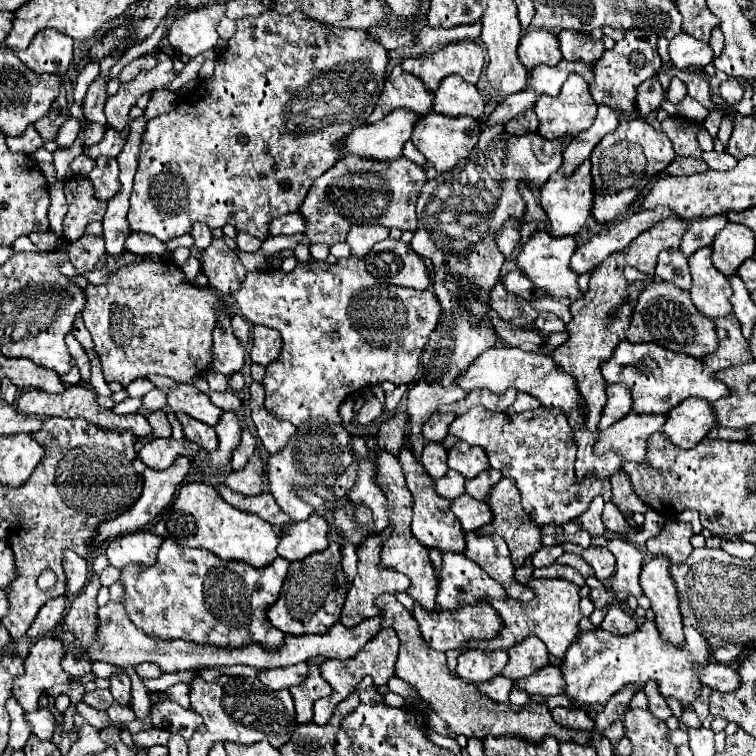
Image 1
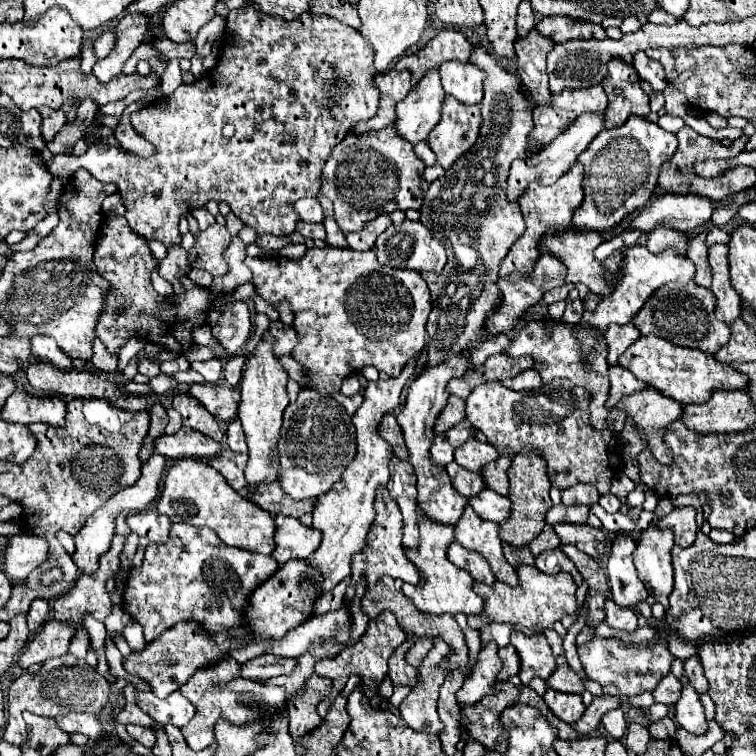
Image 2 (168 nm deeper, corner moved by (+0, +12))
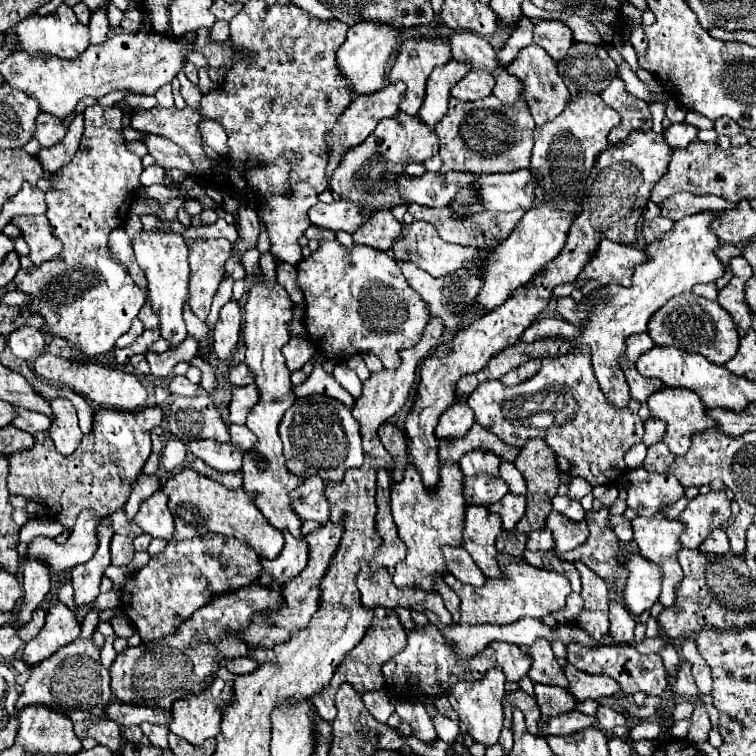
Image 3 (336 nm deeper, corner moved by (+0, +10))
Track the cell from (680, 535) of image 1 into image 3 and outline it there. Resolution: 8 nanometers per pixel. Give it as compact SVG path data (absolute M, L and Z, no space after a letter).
M712 490L706 496L698 494L688 502L686 510L678 520L686 524L686 530L680 536L684 548L698 548L710 534L710 530L722 526L732 516L730 500L722 490Z

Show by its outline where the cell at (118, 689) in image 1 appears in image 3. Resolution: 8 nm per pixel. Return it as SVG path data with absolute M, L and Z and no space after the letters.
M140 724L142 732L150 738L150 742L158 748L168 748L168 726L156 726L156 724Z

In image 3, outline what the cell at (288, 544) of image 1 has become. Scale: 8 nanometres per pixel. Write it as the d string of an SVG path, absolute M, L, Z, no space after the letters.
M286 534L286 544L278 558L266 560L262 558L262 574L258 576L258 584L270 586L272 582L276 584L286 584L290 578L300 574L300 570L306 566L308 560L308 544L300 538L296 540L292 534Z

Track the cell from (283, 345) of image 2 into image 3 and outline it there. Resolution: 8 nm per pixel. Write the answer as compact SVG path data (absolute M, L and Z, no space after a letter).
M292 336L290 342L282 348L282 354L286 358L288 370L294 372L294 370L300 370L314 356L314 346L312 346L312 342L308 342L300 336Z

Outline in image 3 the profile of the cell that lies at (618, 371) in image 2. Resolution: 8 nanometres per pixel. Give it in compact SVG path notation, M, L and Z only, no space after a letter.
M620 356L620 366L626 374L626 382L630 386L630 396L636 398L638 402L646 402L646 398L650 398L650 394L664 388L664 382L660 382L658 378L646 378L646 376L638 374L634 362L630 362L626 356Z

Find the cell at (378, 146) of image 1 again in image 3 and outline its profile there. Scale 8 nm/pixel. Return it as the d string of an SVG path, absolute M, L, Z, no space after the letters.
M450 60L446 66L438 66L430 74L428 86L426 86L426 98L418 112L422 122L426 122L430 128L434 128L434 124L444 118L444 114L448 110L448 94L450 94L452 86L456 82L460 82L464 78L464 74L470 70L472 70L472 66L466 66L466 62Z

